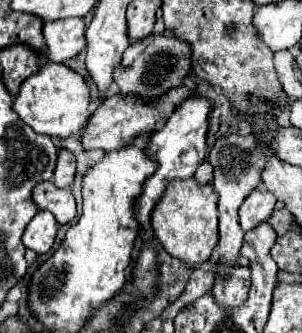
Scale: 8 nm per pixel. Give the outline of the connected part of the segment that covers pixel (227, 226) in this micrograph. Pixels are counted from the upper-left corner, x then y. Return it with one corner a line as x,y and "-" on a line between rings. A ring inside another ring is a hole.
228,134
228,136
220,136
212,150
208,152
208,162
214,168
214,180
212,186
218,192
218,212
220,212
220,242
218,242
218,250
216,258
222,266
222,270
230,268
232,260
238,256
240,252
240,244
242,244
242,232
240,232
240,224
238,224
238,208
242,204
242,200
258,186
260,180
260,172
262,166
266,164
266,158
262,158
262,150
258,150
256,138
252,134

